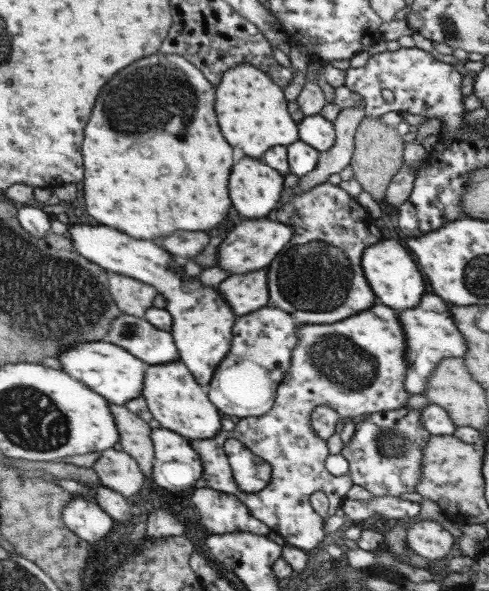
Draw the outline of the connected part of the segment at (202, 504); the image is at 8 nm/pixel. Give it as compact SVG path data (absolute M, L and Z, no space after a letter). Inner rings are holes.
M196 488L193 492L195 506L200 511L202 526L212 535L225 535L228 533L246 531L266 536L273 532L272 528L258 520L237 496L220 492L212 488Z

